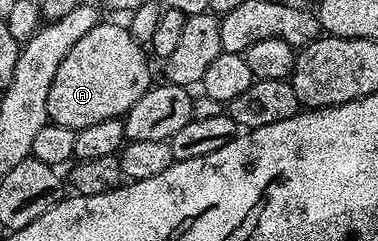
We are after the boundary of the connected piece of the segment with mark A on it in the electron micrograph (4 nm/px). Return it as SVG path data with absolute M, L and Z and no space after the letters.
M125 24L94 25L92 31L88 31L88 35L84 35L84 39L80 39L80 43L76 43L68 55L64 55L60 67L56 67L56 79L52 79L52 87L48 87L47 118L53 124L75 131L92 127L92 123L104 123L104 119L125 118L128 110L150 90L152 84L145 52L147 50L138 43Z

